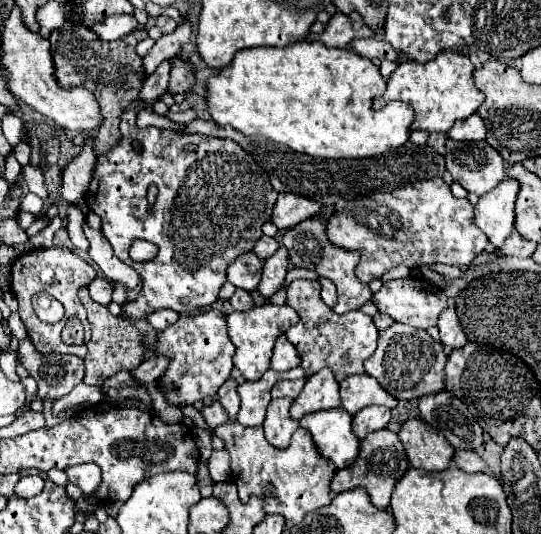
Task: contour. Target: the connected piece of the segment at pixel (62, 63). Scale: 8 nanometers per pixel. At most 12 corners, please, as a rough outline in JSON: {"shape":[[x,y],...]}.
{"shape":[[76,23],[50,35],[58,81],[86,87],[104,123],[96,155],[120,139],[120,115],[146,73],[136,29],[100,41]]}

